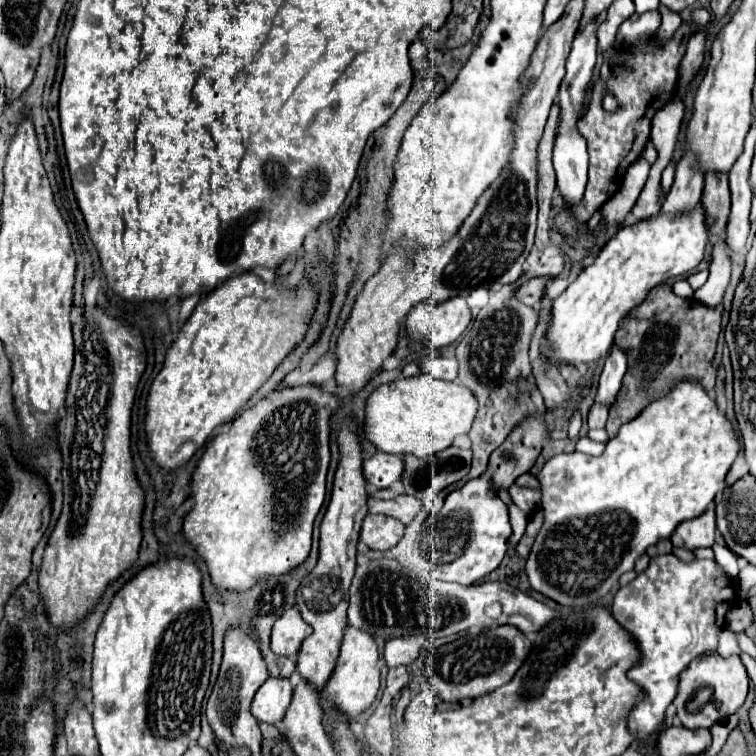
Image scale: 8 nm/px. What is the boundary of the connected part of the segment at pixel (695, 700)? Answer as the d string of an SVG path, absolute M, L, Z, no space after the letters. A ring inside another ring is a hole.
M704 654L690 662L690 666L680 674L678 694L674 698L676 716L686 728L710 728L728 716L732 716L746 700L748 694L748 674L740 656L722 658L718 654Z

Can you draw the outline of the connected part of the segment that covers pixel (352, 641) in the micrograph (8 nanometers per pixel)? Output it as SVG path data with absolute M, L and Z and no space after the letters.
M346 626L342 646L340 646L340 658L334 668L332 678L328 680L324 688L324 698L332 700L336 710L346 714L352 722L360 712L364 712L376 698L380 688L380 670L378 670L378 646L370 634L364 634L364 630L356 630L354 626Z

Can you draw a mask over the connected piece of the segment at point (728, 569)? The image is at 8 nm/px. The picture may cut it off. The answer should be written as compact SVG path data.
M715 543L712 546L714 552L715 560L720 564L726 574L730 578L736 580L736 576L739 574L739 568L737 564L737 556L728 548L728 546L722 547Z

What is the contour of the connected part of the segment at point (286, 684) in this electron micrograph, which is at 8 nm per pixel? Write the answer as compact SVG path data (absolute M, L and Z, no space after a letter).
M268 678L256 692L252 700L252 716L258 722L266 724L278 724L284 718L284 710L288 708L288 702L292 700L292 684L286 678Z

